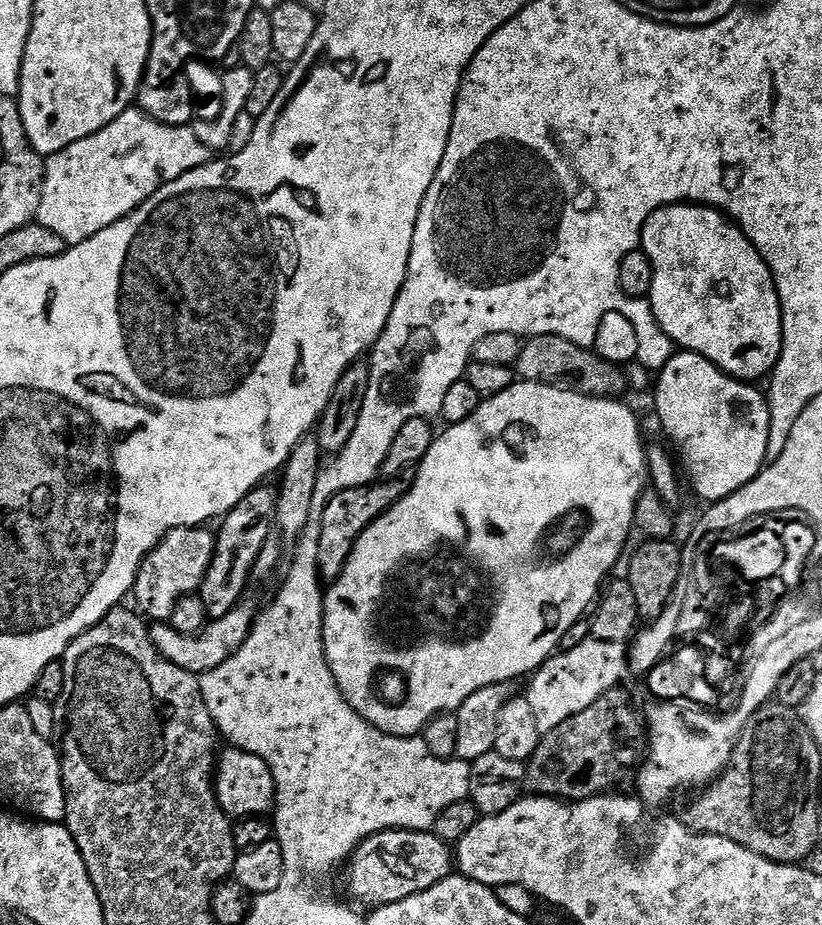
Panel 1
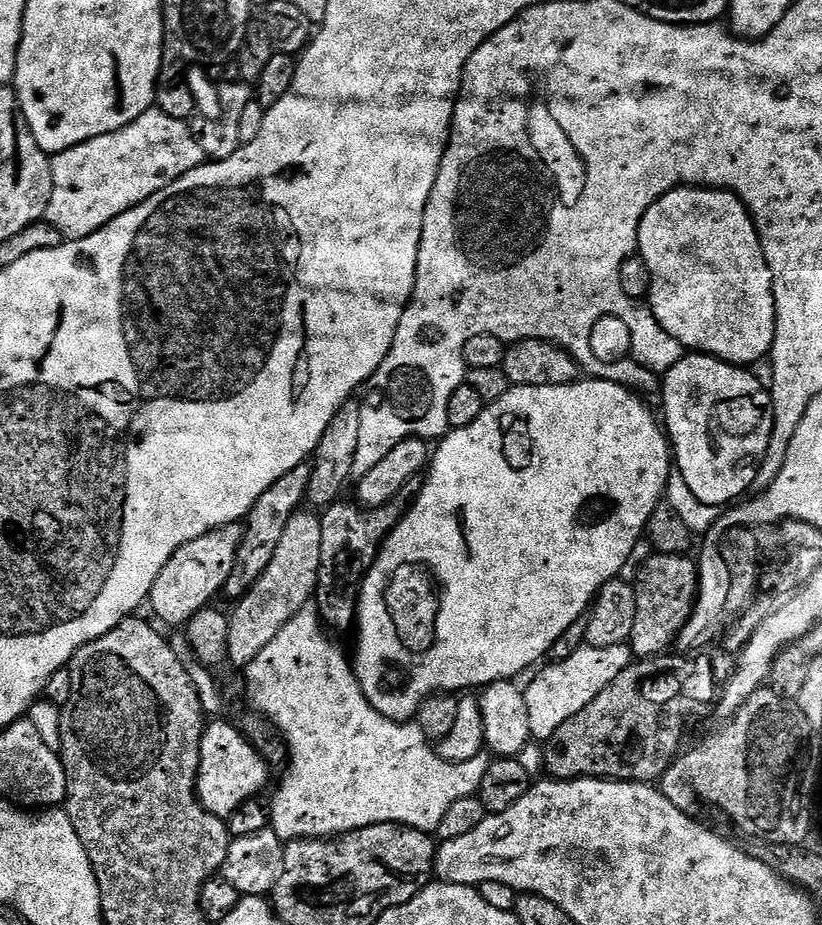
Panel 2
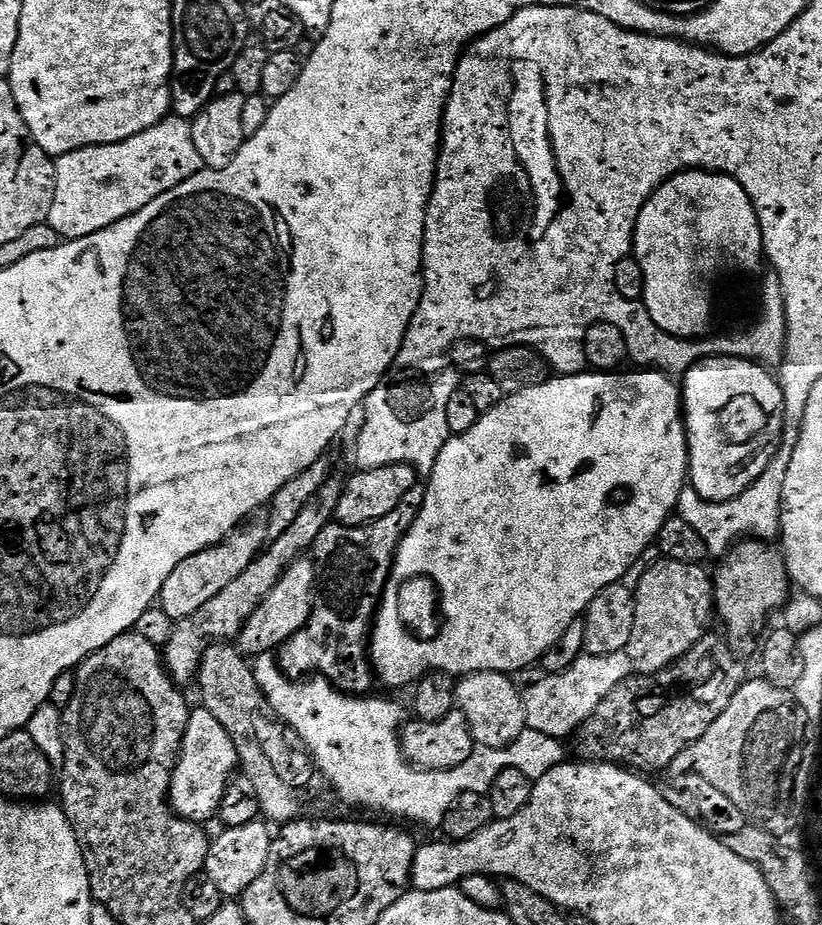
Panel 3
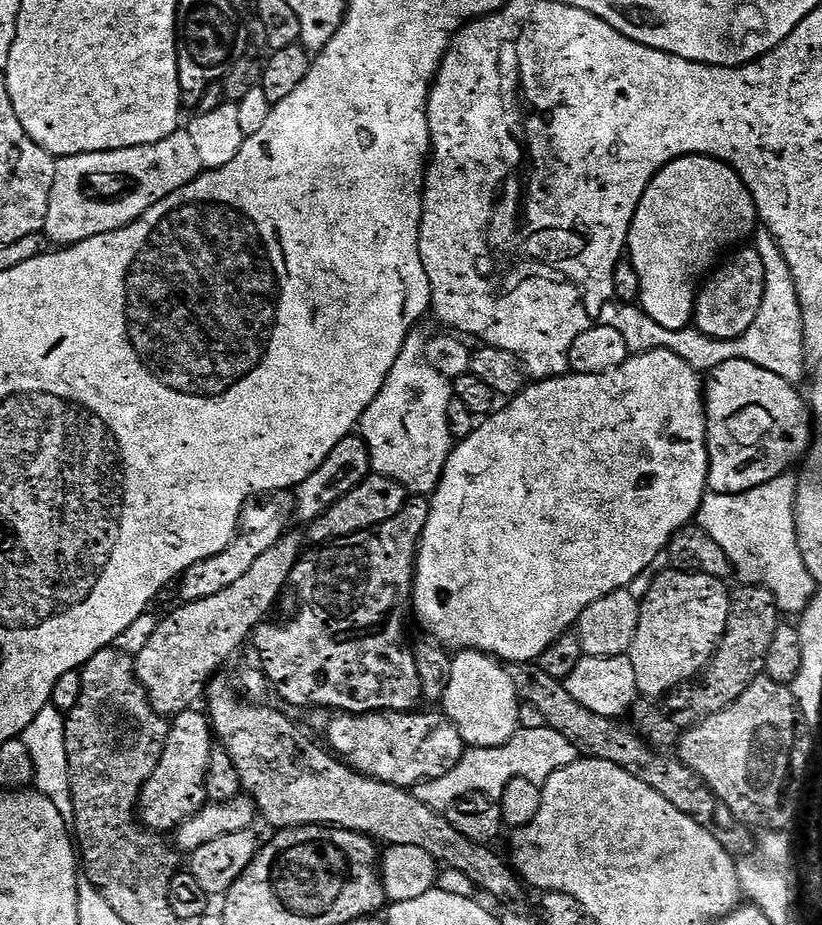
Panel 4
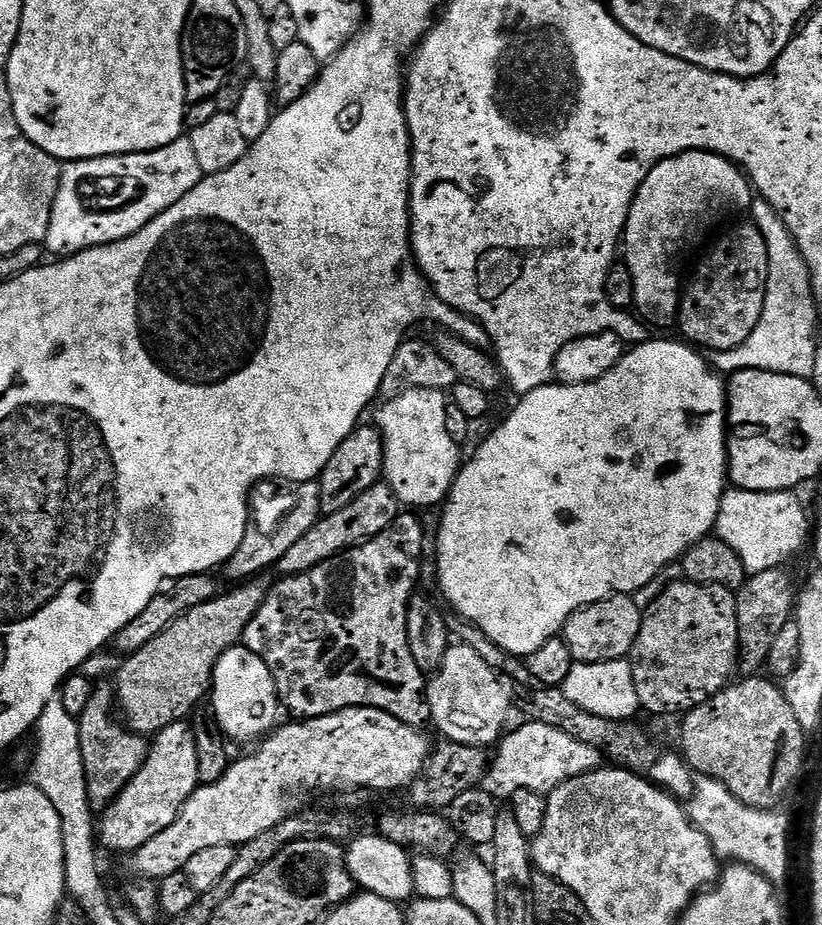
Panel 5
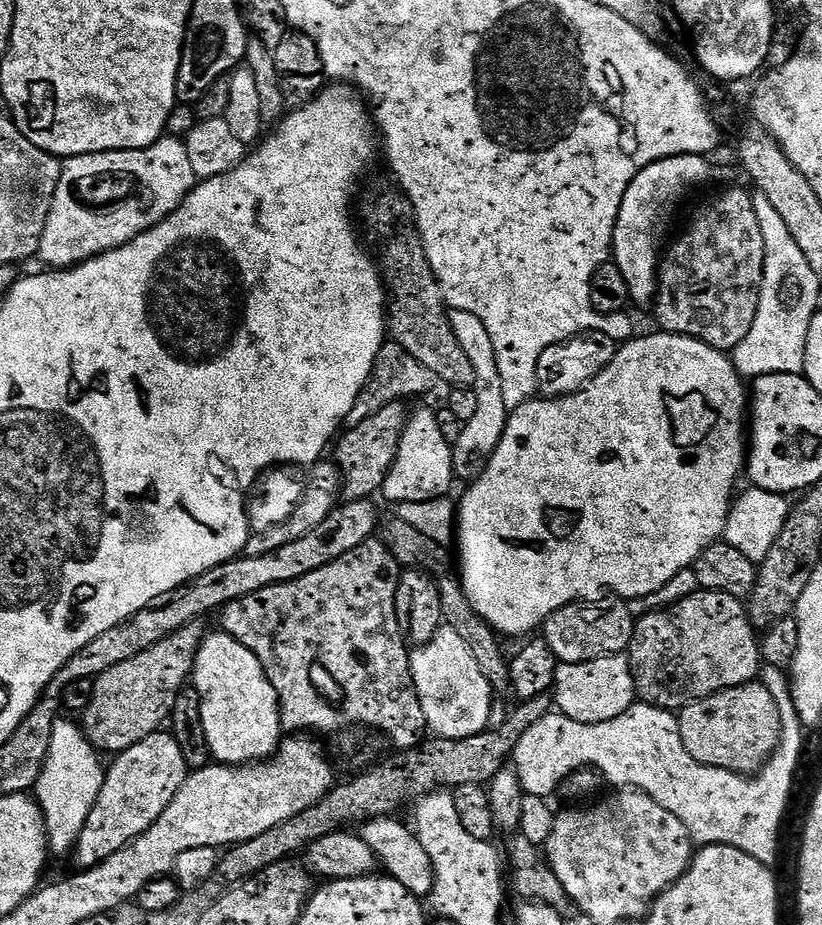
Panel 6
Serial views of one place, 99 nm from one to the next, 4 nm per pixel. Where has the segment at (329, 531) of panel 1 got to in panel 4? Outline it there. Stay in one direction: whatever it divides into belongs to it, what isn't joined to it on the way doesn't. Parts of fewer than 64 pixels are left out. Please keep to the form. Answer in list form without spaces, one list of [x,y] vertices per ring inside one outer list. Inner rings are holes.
[[[409,495],[408,501],[390,518],[390,522],[382,522],[365,532],[350,534],[346,538],[332,540],[329,544],[321,544],[305,551],[292,572],[291,587],[296,587],[296,596],[300,599],[300,609],[296,617],[285,628],[268,628],[261,626],[254,633],[256,652],[260,655],[259,663],[270,685],[271,691],[277,692],[288,704],[296,708],[336,708],[340,714],[363,714],[365,712],[410,712],[422,700],[422,682],[418,682],[418,666],[411,647],[404,645],[404,615],[409,615],[412,598],[412,579],[416,576],[416,551],[420,549],[420,536],[426,530],[426,522],[430,518],[430,500],[426,496]]]

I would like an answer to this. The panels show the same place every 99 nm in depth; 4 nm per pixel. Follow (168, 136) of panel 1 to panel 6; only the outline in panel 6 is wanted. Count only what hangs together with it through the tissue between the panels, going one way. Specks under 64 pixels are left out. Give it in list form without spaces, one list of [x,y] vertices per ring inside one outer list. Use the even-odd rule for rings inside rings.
[[[161,138],[148,148],[129,152],[95,152],[85,156],[69,156],[62,164],[58,190],[54,194],[46,230],[42,234],[39,259],[44,259],[49,269],[63,270],[74,268],[104,252],[121,248],[138,234],[165,220],[174,209],[179,208],[197,183],[194,166],[190,166],[190,154],[186,154],[184,140],[180,138]]]

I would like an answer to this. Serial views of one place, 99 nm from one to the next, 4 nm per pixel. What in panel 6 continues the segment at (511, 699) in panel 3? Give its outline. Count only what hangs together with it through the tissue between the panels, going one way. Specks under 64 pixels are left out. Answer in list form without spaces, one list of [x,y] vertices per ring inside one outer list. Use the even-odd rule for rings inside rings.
[[[443,627],[428,644],[419,645],[411,653],[412,686],[422,702],[428,728],[446,740],[470,738],[489,727],[492,716],[492,683],[482,674],[474,650],[450,627]]]

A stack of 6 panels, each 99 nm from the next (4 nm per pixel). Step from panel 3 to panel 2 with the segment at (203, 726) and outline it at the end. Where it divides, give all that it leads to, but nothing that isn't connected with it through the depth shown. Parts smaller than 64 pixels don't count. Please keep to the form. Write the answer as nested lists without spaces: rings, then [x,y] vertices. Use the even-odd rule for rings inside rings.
[[[224,720],[205,723],[200,743],[200,765],[196,779],[196,796],[200,805],[219,820],[228,817],[248,800],[255,800],[268,784],[269,763],[239,727]]]

